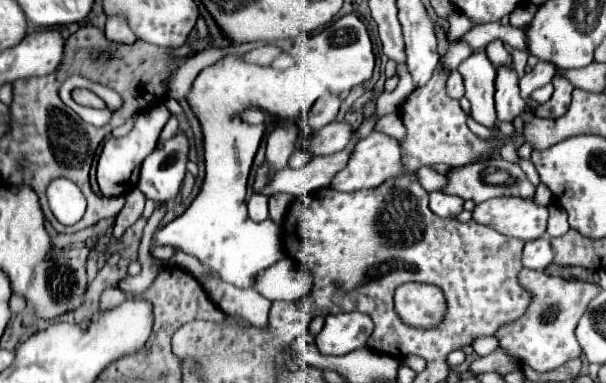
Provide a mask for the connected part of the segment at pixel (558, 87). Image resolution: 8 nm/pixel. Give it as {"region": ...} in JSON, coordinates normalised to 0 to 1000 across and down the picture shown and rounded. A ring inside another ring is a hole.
{"region":[[[916,198],[913,204],[913,225],[916,225],[916,240],[909,251],[906,266],[886,277],[883,298],[889,308],[922,308],[936,292],[939,282],[939,266],[942,266],[942,240],[946,240],[946,219],[926,198]]]}

